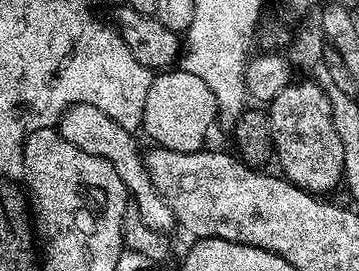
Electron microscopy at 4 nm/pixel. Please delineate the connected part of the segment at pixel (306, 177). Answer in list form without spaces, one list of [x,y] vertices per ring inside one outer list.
[[[290,81],[273,102],[268,104],[269,124],[273,138],[275,163],[278,163],[280,174],[294,183],[299,189],[316,197],[325,197],[328,191],[340,188],[343,183],[343,141],[339,141],[339,133],[335,133],[335,121],[331,117],[331,105],[327,101],[327,93],[316,81],[297,83]]]

